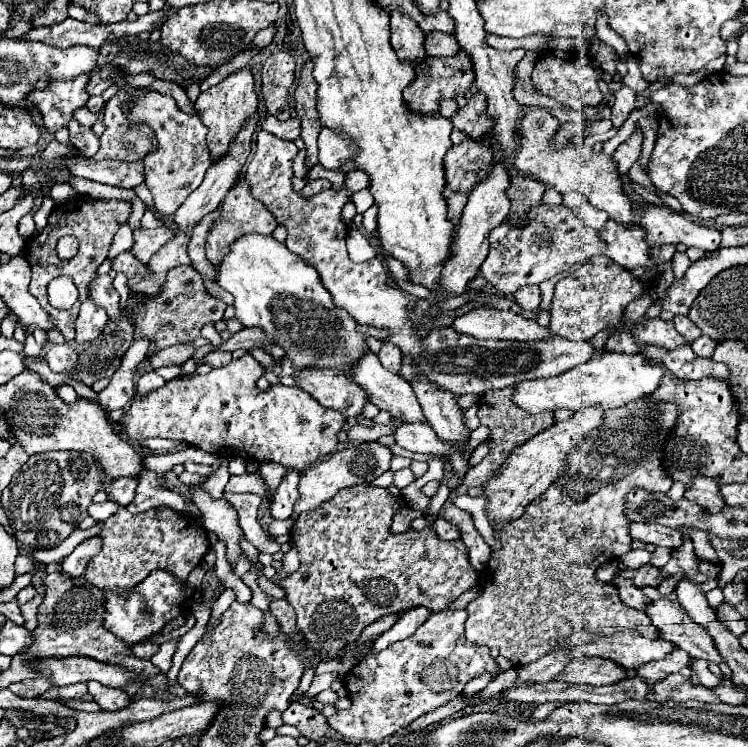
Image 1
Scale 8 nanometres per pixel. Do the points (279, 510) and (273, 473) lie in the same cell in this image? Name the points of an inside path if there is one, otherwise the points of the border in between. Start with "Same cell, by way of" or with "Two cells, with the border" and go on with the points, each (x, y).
Two cells, with the border (271, 494), (274, 494), (276, 492), (276, 489), (280, 486), (282, 479), (286, 476), (287, 470), (290, 469)

